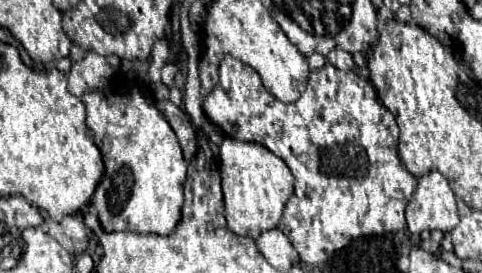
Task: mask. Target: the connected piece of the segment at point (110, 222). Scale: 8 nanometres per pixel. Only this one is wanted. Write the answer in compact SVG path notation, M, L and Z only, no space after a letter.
M100 92L81 96L87 106L89 136L101 150L105 164L105 172L91 198L99 224L105 232L127 230L169 236L181 220L183 182L188 168L181 146L177 146L177 136L145 96Z

